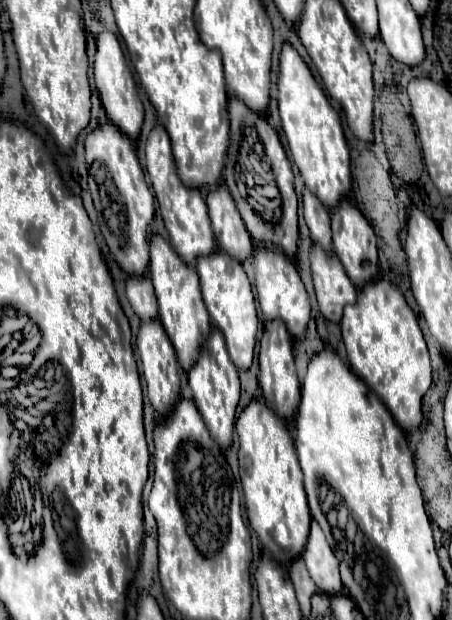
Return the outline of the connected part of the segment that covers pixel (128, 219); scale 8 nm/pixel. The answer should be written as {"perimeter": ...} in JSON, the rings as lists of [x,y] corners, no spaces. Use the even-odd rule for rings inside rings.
{"perimeter":[[[107,121],[101,127],[97,127],[93,133],[89,133],[89,137],[85,139],[85,161],[87,167],[95,167],[93,177],[97,179],[97,189],[99,189],[95,203],[101,213],[99,227],[109,245],[111,255],[125,273],[145,275],[149,267],[149,227],[155,213],[155,199],[145,183],[145,175],[131,139],[127,139],[119,131],[119,127]],[[97,167],[107,167],[111,179],[109,181],[99,179]]]}

